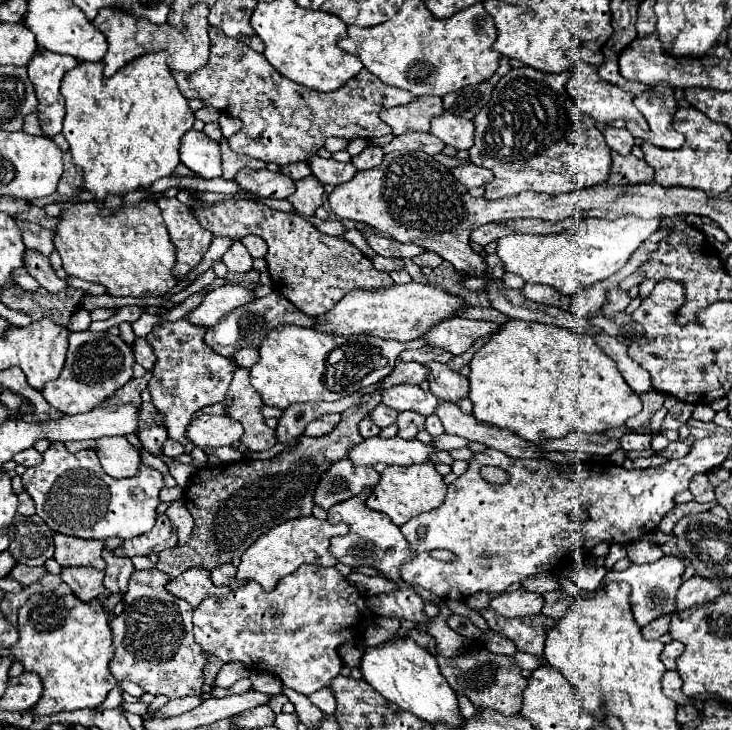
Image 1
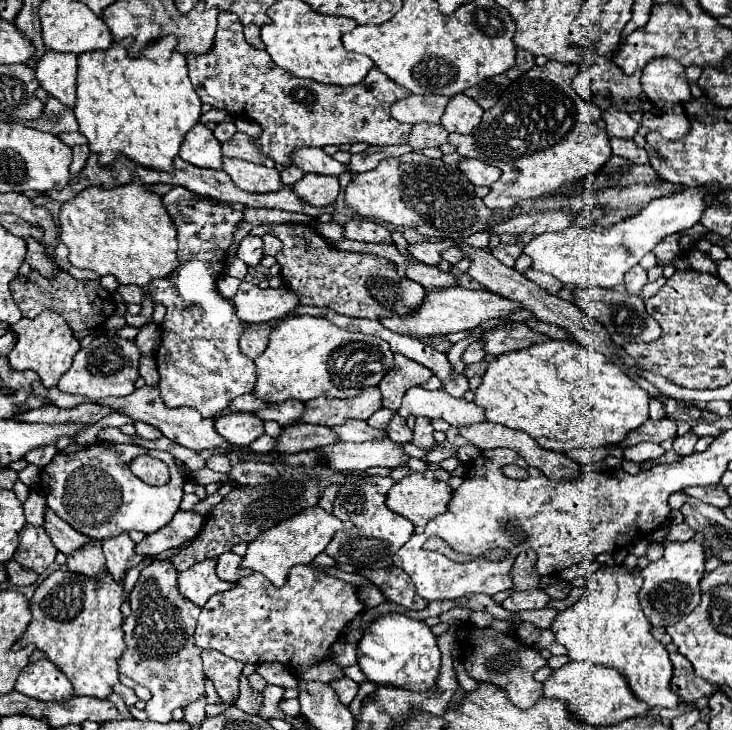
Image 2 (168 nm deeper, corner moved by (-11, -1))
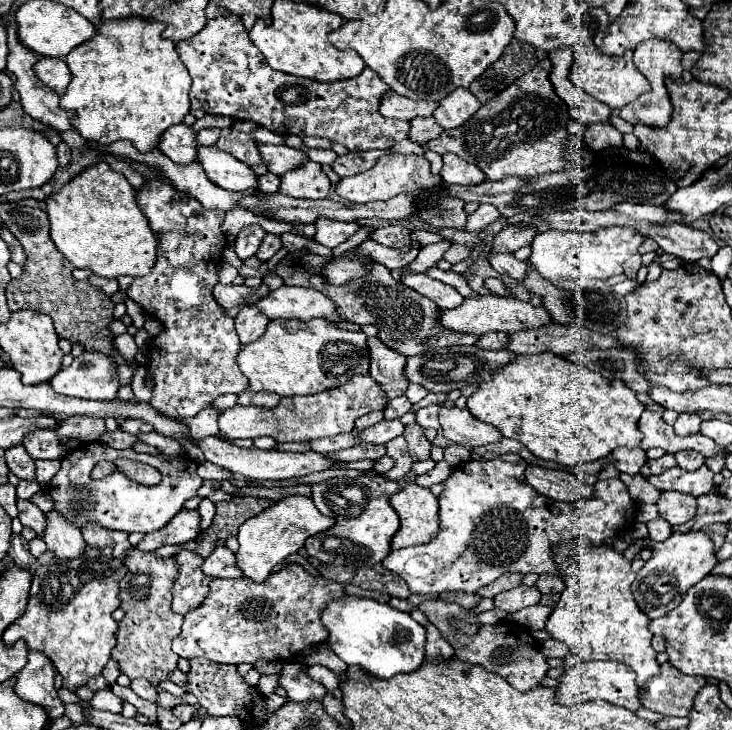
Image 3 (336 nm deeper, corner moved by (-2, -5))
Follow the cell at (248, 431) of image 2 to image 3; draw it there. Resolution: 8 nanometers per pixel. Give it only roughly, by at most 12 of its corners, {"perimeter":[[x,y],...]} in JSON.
{"perimeter":[[369,375],[273,409],[235,405],[219,415],[231,439],[279,443],[353,431],[385,409]]}

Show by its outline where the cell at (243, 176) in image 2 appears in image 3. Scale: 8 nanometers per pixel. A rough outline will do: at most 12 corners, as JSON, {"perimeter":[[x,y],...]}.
{"perimeter":[[199,147],[207,179],[227,191],[257,187],[257,175],[217,147]]}

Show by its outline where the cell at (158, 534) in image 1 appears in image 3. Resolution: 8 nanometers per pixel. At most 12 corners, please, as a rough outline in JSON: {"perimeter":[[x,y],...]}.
{"perimeter":[[183,509],[163,529],[145,535],[137,547],[193,541],[199,511]]}

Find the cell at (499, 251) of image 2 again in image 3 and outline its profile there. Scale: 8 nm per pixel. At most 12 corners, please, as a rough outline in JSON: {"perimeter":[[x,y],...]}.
{"perimeter":[[509,225],[495,235],[493,251],[513,253],[529,245],[537,229]]}

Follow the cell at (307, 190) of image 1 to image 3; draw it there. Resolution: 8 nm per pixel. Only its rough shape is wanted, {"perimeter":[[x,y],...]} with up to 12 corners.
{"perimeter":[[307,161],[281,175],[279,191],[299,199],[325,199],[329,177]]}

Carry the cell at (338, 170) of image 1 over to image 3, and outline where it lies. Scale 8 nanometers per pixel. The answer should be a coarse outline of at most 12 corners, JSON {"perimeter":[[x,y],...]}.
{"perimeter":[[259,145],[263,165],[283,175],[307,161],[287,145]]}

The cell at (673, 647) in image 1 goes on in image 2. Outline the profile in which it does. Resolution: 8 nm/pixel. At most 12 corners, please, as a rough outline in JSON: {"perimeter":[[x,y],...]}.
{"perimeter":[[680,653],[670,655],[674,663],[672,689],[680,701],[696,701],[712,695],[716,685],[700,681],[692,665]]}

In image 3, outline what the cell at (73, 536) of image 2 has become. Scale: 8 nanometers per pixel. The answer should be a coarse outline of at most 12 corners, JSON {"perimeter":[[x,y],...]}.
{"perimeter":[[17,499],[19,521],[43,535],[43,511]]}

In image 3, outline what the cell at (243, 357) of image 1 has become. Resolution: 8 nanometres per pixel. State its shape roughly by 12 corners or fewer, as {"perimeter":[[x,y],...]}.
{"perimeter":[[253,305],[235,317],[241,345],[265,333],[269,319]]}

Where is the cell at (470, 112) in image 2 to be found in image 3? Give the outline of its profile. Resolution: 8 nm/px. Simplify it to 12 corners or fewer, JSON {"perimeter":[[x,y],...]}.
{"perimeter":[[469,89],[439,101],[433,117],[443,129],[463,125],[479,107]]}

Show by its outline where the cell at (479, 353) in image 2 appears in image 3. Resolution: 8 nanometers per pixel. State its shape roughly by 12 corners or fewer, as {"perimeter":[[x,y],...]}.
{"perimeter":[[505,333],[483,335],[477,343],[481,349],[507,347],[509,335]]}

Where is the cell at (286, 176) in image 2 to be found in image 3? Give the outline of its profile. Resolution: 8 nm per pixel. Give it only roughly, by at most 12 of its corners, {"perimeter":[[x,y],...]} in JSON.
{"perimeter":[[265,173],[257,177],[261,193],[277,193],[279,177]]}

